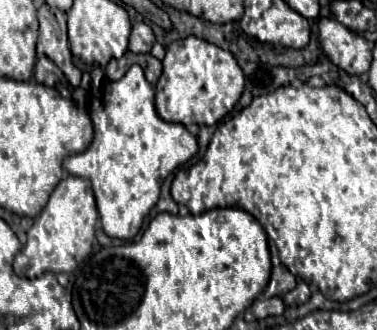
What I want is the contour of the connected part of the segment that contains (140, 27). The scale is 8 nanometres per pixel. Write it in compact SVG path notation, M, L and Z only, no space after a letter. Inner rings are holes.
M143 21L135 22L129 37L129 51L133 53L149 53L155 43L155 35L151 27Z

